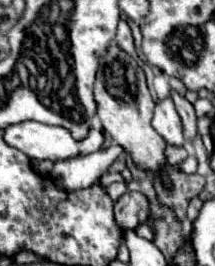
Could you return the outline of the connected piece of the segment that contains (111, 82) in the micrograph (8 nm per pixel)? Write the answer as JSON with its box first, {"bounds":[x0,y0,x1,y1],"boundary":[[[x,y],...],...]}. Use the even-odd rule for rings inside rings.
{"bounds":[94,43,172,189],"boundary":[[[116,43],[110,45],[108,53],[100,61],[100,69],[96,73],[94,97],[98,103],[98,117],[102,121],[104,131],[132,157],[138,169],[152,173],[166,189],[170,189],[172,181],[166,169],[168,165],[166,163],[166,141],[150,125],[154,101],[146,87],[144,71],[138,67],[138,63],[130,55],[124,55],[124,51],[116,47]]]}

